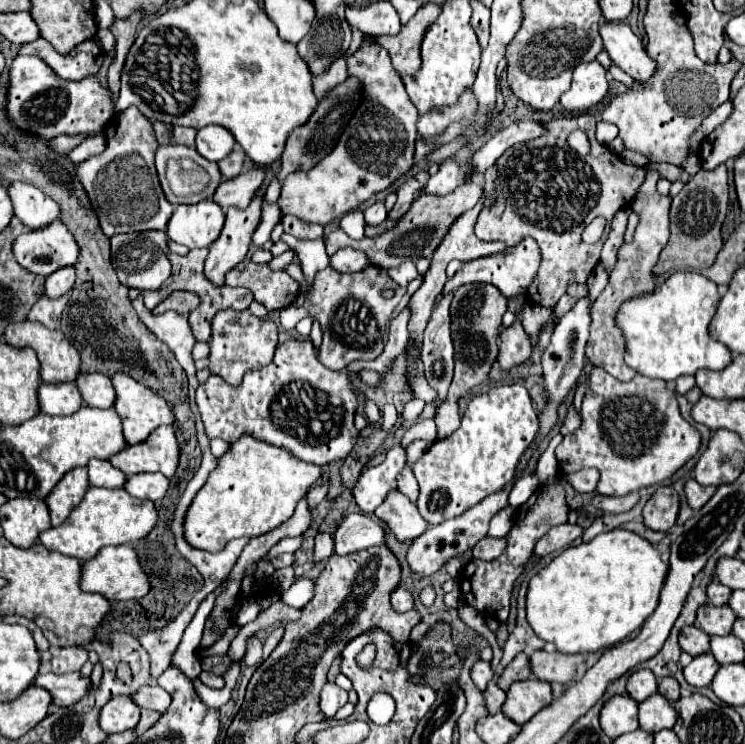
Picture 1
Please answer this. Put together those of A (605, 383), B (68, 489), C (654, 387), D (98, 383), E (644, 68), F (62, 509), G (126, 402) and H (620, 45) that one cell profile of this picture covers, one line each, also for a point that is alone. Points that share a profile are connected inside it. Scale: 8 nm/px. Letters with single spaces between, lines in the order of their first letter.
A C
B F
D
E H
G

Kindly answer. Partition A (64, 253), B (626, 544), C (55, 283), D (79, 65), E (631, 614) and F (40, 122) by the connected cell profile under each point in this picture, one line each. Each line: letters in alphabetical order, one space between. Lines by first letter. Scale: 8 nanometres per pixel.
A
B E
C
D
F

